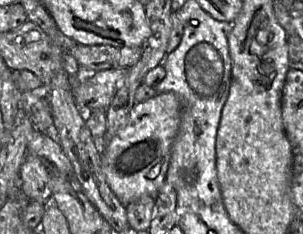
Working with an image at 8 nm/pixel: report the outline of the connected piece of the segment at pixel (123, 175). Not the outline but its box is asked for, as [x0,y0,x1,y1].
[100,93,181,206]

